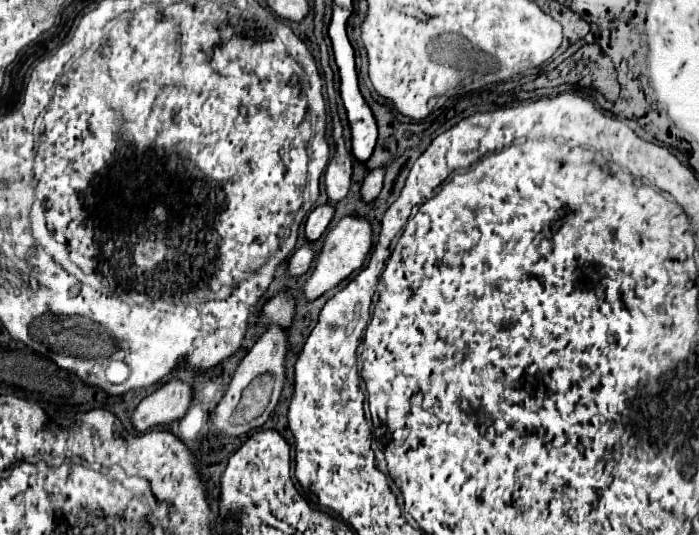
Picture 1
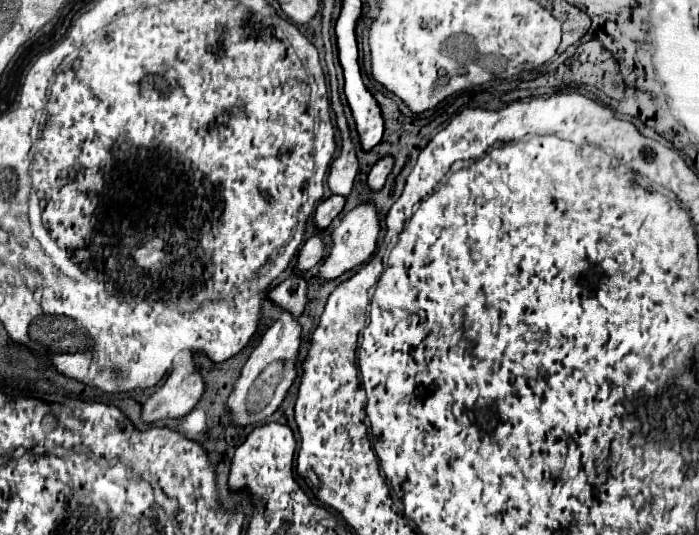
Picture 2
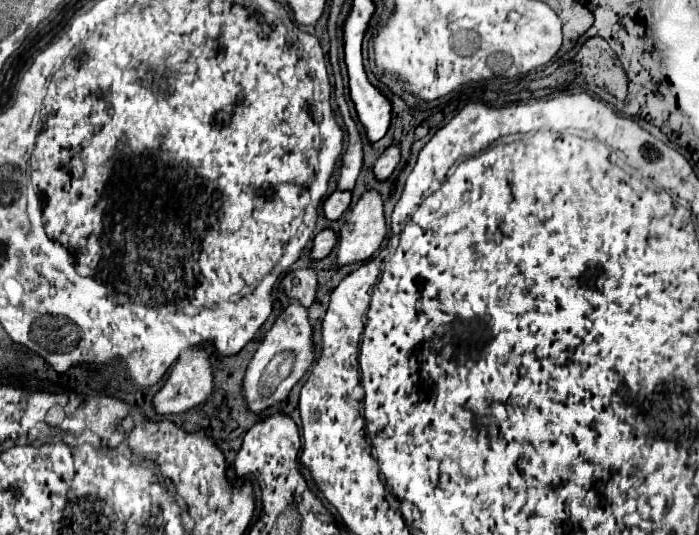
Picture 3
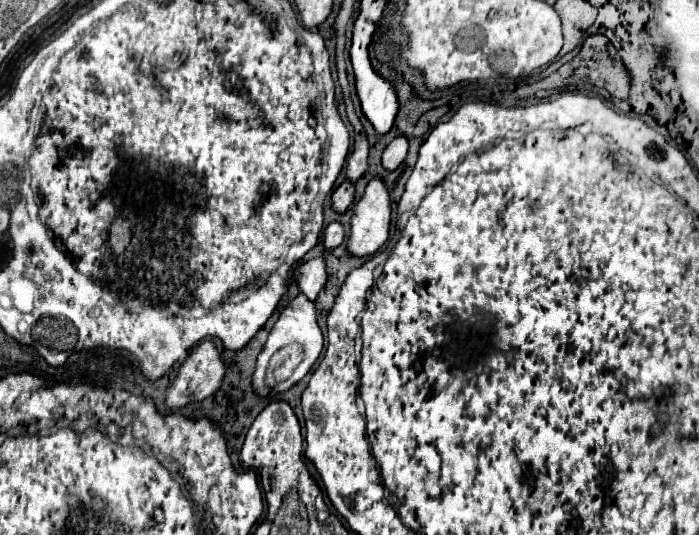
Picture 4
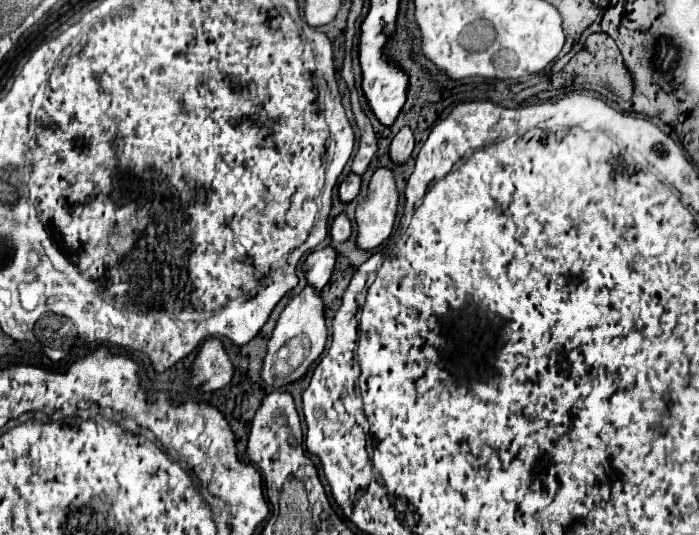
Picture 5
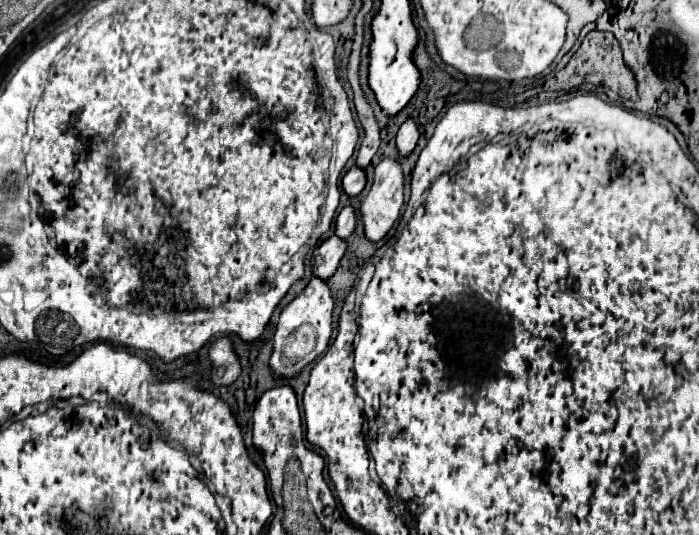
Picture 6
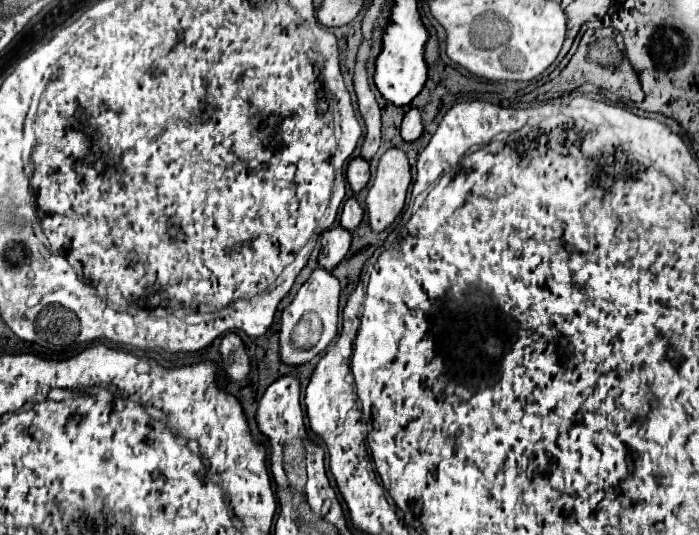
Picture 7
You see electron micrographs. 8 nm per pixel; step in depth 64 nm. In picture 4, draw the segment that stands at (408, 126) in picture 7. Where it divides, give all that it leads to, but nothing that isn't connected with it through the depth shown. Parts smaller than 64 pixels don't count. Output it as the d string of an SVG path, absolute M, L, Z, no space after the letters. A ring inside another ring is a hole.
M404 136L394 138L386 146L386 150L382 152L382 168L388 170L388 172L396 170L402 164L402 160L406 158L406 152L408 152L408 140Z

